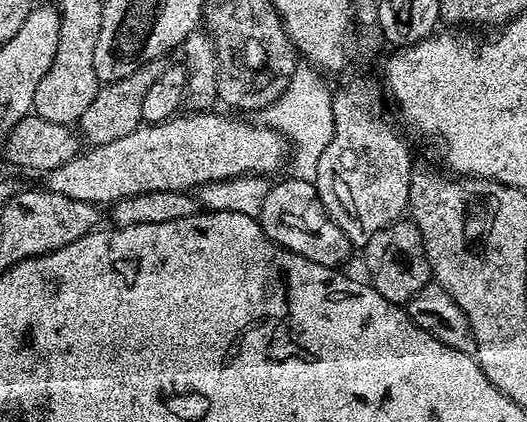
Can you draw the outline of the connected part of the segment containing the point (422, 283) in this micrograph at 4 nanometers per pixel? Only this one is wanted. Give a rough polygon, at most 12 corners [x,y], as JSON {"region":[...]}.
{"region":[[411,218],[364,246],[367,282],[391,303],[429,286],[432,266]]}

